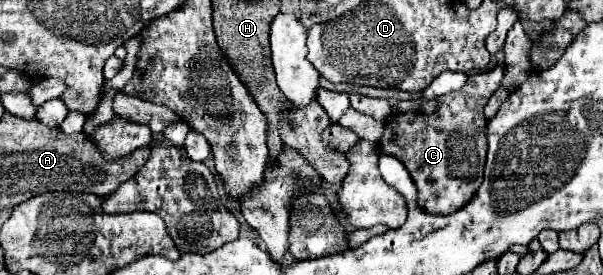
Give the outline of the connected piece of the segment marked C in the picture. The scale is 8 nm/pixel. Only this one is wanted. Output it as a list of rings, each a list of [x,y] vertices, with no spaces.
[[[495,66],[489,72],[469,74],[461,90],[435,100],[437,110],[431,116],[395,112],[385,120],[385,130],[377,146],[383,154],[403,162],[419,190],[419,204],[427,212],[451,214],[465,206],[481,186],[487,154],[487,120],[483,106],[499,88],[503,72],[503,66]]]

